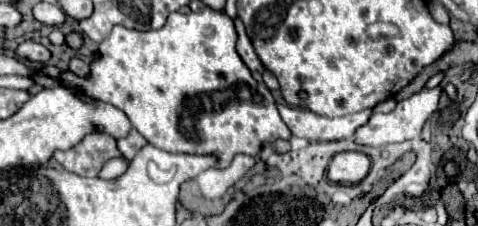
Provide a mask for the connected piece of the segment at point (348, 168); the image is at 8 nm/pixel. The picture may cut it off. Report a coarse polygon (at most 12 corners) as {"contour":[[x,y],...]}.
{"contour":[[362,152],[332,158],[328,180],[358,184],[370,170]]}

